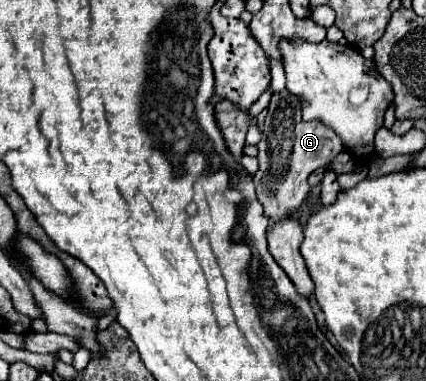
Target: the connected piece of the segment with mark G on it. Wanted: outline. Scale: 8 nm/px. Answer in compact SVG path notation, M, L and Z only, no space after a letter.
M289 90L275 92L271 96L263 138L259 142L259 172L253 176L257 198L265 208L265 214L271 220L285 218L297 210L307 198L311 186L307 184L307 176L317 168L327 166L337 152L343 150L341 138L319 120L303 122L301 118L301 100L295 98Z

